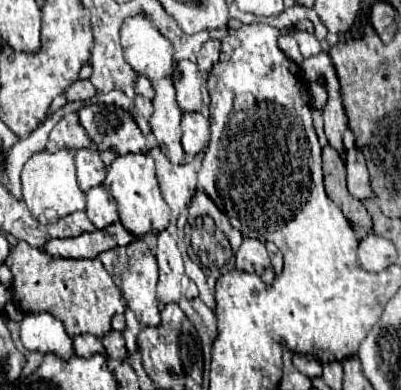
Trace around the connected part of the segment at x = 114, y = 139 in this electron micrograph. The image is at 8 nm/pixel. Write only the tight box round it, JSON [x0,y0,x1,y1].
[79,106,145,152]

